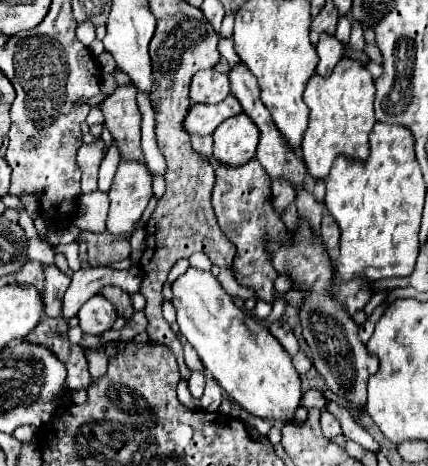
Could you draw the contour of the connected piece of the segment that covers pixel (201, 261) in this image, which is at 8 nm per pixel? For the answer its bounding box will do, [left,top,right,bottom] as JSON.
[189,252,213,271]

